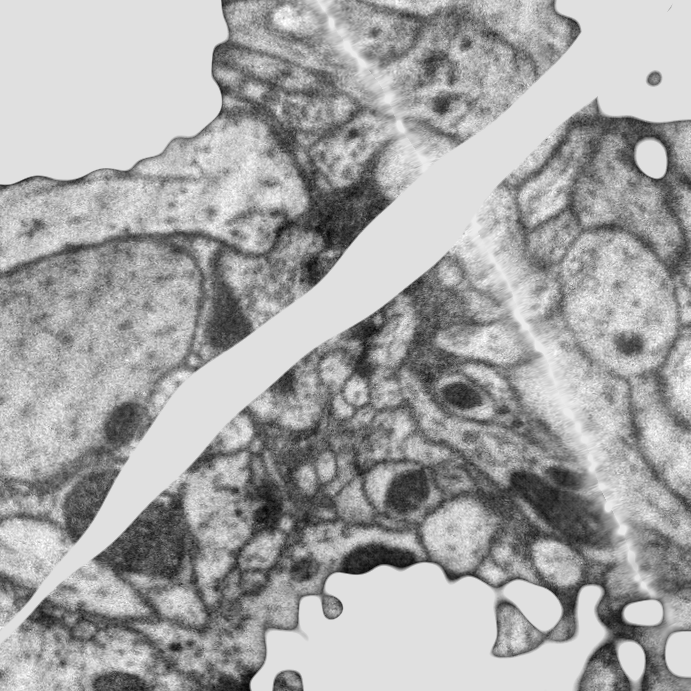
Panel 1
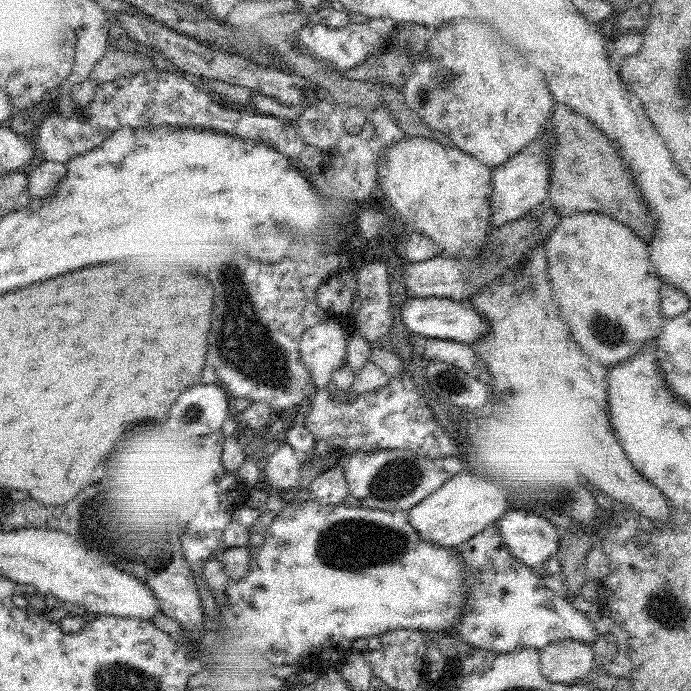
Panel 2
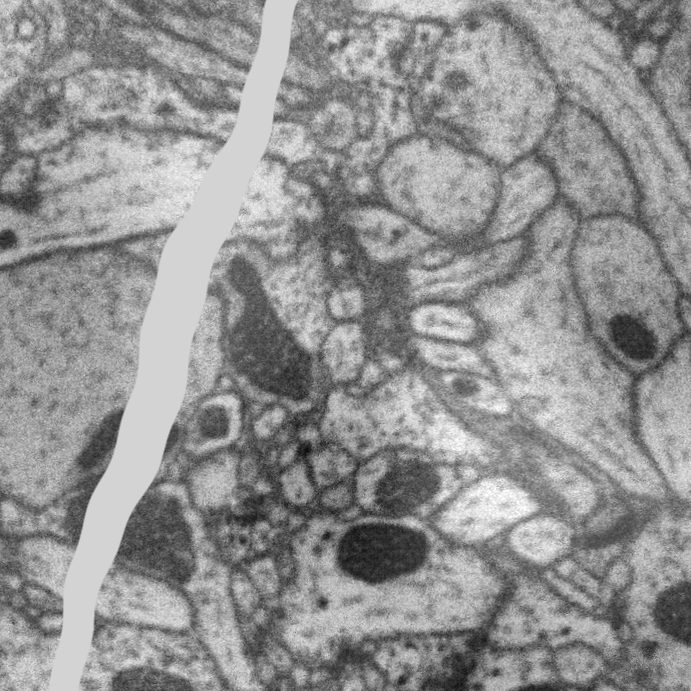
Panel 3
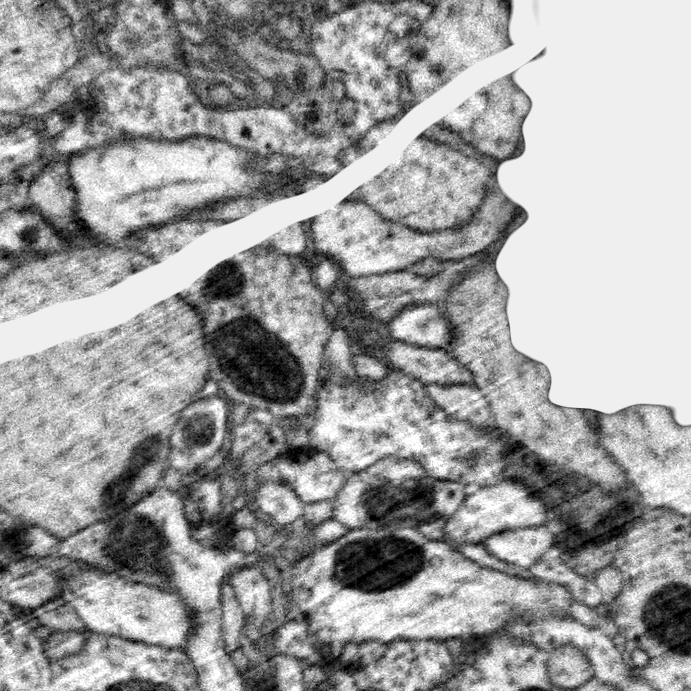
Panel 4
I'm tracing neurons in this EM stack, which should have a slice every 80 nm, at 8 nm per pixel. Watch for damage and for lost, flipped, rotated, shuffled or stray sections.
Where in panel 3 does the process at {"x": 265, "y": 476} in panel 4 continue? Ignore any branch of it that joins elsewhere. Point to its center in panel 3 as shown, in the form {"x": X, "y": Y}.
{"x": 330, "y": 465}

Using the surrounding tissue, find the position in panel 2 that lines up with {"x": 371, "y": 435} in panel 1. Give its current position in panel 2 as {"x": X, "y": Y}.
{"x": 360, "y": 421}

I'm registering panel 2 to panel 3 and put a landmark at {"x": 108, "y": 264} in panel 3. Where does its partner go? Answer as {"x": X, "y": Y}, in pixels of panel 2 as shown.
{"x": 138, "y": 274}

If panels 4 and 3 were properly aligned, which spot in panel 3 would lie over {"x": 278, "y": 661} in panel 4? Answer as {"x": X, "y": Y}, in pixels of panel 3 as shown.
{"x": 292, "y": 649}

